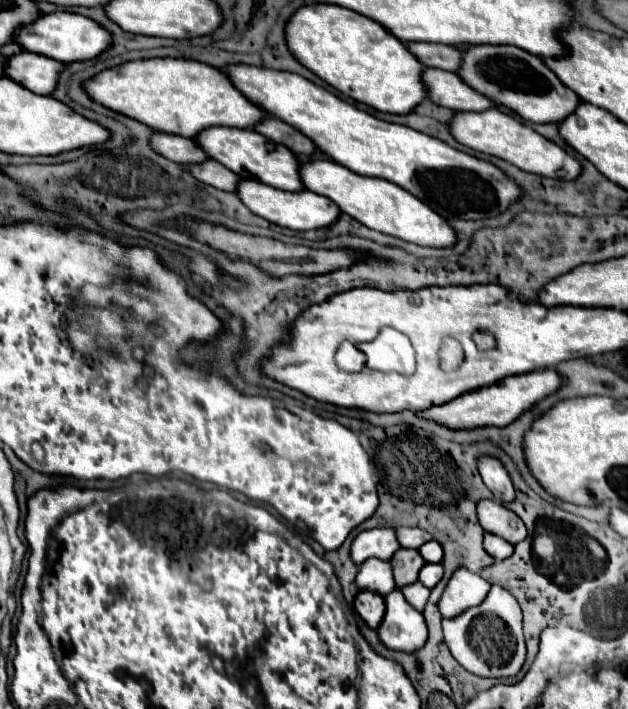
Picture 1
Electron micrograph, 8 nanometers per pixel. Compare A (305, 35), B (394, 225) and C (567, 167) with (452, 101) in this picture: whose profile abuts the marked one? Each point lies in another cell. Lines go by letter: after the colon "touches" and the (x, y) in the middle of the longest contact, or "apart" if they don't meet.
A: touches (422, 83)
B: apart
C: touches (475, 110)

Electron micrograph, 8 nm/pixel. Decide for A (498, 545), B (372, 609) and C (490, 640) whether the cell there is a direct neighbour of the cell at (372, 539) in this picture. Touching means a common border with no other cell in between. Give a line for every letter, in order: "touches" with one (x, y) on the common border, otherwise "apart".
A: apart
B: apart
C: apart

